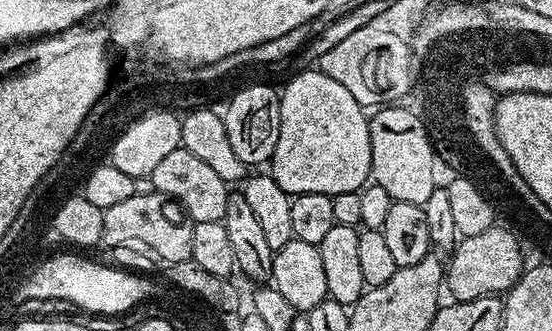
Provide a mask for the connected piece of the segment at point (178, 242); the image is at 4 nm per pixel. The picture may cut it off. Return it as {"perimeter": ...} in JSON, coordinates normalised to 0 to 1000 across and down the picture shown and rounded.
{"perimeter":[[[246,580],[219,616],[203,616],[203,628],[185,637],[185,731],[199,749],[214,740],[263,749],[281,782],[295,779],[301,798],[344,785],[351,674],[342,665],[313,671],[301,637],[303,601],[284,580],[270,583]]]}

